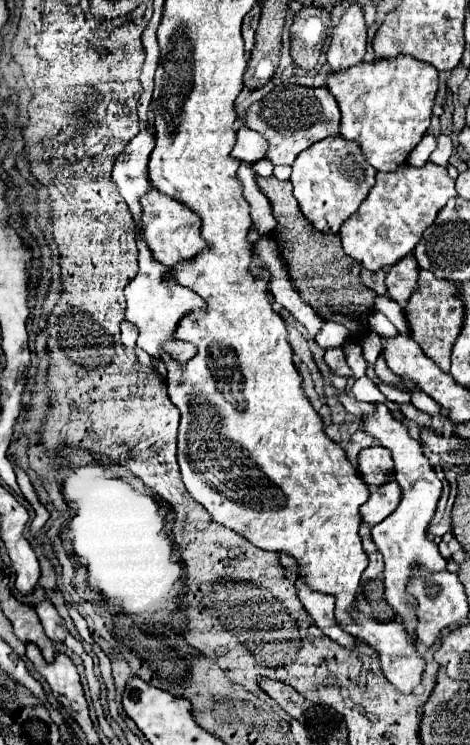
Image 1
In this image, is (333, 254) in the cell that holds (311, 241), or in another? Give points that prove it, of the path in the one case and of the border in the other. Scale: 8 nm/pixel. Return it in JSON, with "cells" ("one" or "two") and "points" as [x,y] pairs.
{"cells":"one","points":[[322,250]]}

